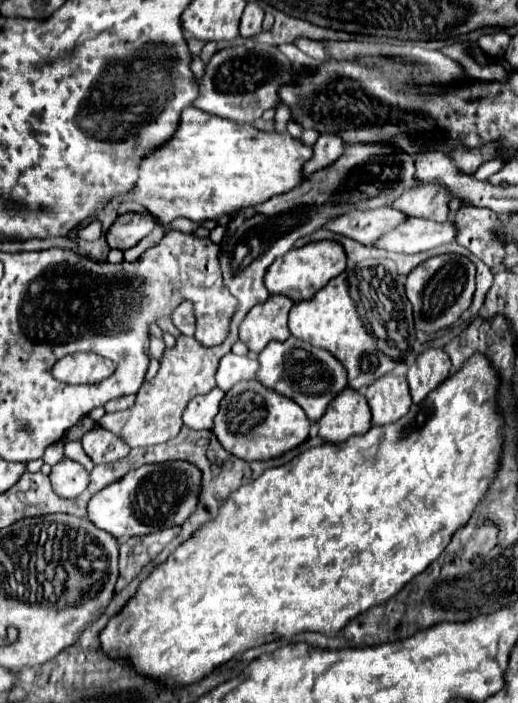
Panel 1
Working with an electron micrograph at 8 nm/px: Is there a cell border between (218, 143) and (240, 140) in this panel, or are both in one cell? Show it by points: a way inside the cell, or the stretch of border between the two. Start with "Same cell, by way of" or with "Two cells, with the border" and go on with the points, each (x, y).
Same cell, by way of (240, 136)

